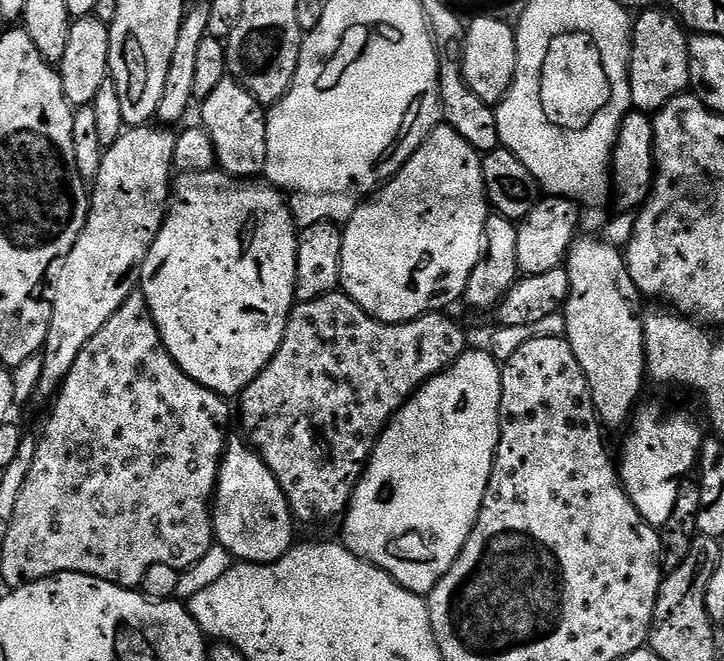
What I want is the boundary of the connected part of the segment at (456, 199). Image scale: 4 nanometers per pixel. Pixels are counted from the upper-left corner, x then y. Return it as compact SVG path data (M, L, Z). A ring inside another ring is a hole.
M441 123L429 134L426 142L422 142L422 146L418 146L418 150L414 150L412 157L396 171L395 176L391 176L385 184L380 185L371 195L361 200L354 210L354 214L342 228L344 241L342 242L340 288L344 295L350 297L358 306L362 306L362 310L366 310L366 314L387 324L404 324L407 320L417 320L419 316L425 316L428 312L448 310L455 300L459 301L466 290L466 282L470 282L470 274L474 274L474 266L478 266L480 257L484 255L484 231L490 215L490 205L488 195L484 193L481 159L481 153L466 142L458 131L452 129L448 124Z

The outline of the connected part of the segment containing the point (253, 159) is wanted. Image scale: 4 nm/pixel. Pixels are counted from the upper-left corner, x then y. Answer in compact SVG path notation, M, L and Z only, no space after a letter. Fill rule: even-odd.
M225 78L199 105L202 127L214 142L217 165L221 171L236 179L259 177L264 172L266 160L266 126L268 118L265 105L257 102L254 94L236 80Z

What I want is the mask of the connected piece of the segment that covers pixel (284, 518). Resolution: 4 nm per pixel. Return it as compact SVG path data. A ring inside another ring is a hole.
M236 438L229 439L224 449L224 459L220 461L220 477L216 479L216 494L212 505L212 530L214 540L219 547L226 549L227 552L231 552L237 561L250 564L273 564L273 562L285 556L294 547L294 540L292 540L292 524L294 525L292 509L288 507L288 500L284 496L284 491L280 489L280 483L274 478L274 474L266 466L263 458L249 447L243 439L240 440L236 440Z

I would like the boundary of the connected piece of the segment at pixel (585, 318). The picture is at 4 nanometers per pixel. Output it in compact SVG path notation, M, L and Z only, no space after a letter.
M583 236L573 243L566 261L570 274L570 294L562 309L564 336L574 350L574 358L578 358L578 366L582 366L582 374L586 374L590 398L594 402L594 410L600 417L601 425L605 429L623 429L641 403L640 391L644 388L644 380L646 381L645 317L640 316L642 297L628 273L625 253L617 245L610 244L603 238L595 240L592 236Z

